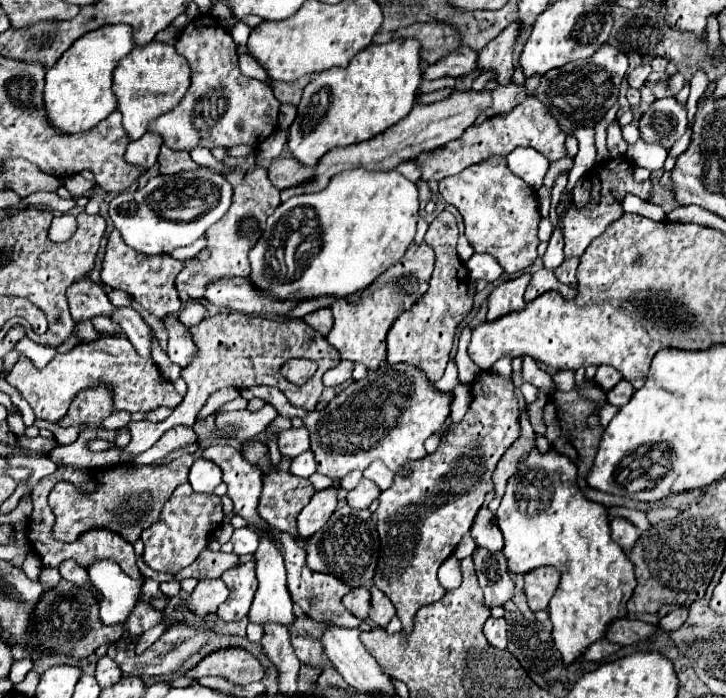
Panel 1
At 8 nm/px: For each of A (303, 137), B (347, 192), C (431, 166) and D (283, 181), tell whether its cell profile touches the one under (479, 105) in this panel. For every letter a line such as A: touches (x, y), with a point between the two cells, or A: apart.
A: touches (366, 139)
B: touches (336, 174)
C: touches (444, 144)
D: touches (301, 182)

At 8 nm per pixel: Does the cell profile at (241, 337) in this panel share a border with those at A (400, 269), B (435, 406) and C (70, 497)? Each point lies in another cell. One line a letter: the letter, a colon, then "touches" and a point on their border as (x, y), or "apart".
A: touches (334, 347)
B: touches (282, 394)
C: touches (104, 467)

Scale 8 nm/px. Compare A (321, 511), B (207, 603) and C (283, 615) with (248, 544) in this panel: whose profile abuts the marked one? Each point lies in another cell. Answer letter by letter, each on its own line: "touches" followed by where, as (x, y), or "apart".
A: apart
B: apart
C: touches (257, 546)

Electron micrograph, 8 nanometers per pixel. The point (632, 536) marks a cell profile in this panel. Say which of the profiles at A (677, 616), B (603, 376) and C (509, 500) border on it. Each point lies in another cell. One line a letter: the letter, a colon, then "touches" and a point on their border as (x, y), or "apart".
A: apart
B: apart
C: touches (615, 540)

